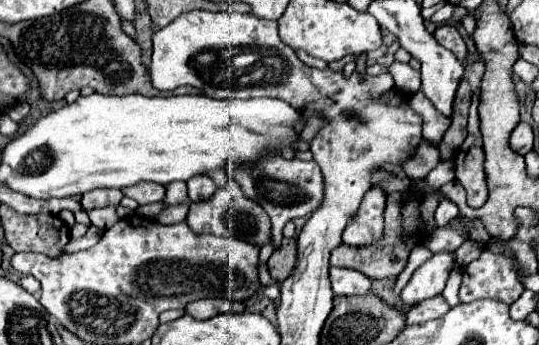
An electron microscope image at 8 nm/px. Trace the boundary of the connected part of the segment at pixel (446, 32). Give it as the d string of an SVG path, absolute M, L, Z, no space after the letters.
M441 25L441 27L437 27L435 33L433 33L433 37L443 47L447 47L449 51L453 51L459 61L463 61L463 63L467 61L467 45L465 45L463 37L459 35L459 31L453 25Z

